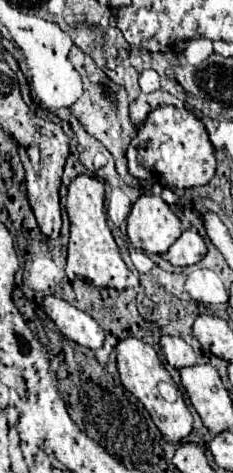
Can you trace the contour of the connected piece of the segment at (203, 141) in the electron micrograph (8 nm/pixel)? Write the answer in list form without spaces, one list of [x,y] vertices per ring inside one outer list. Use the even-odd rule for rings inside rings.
[[[160,106],[146,118],[144,126],[138,128],[136,138],[128,148],[128,170],[140,180],[160,182],[162,186],[186,190],[194,186],[204,186],[212,180],[216,172],[214,146],[208,138],[206,126],[186,108]]]

